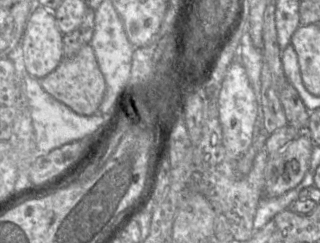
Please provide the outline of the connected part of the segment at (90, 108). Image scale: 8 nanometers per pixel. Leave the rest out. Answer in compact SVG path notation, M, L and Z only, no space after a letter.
M90 44L84 45L74 57L64 58L54 71L38 80L47 93L83 116L97 113L106 90L104 76Z

